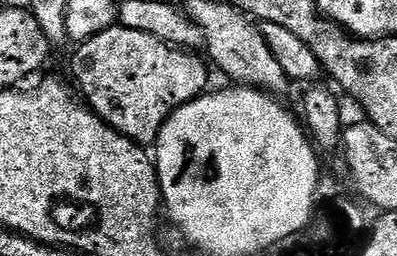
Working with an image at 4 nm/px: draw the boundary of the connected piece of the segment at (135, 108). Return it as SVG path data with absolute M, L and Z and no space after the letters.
M113 27L94 35L88 41L79 42L75 49L76 54L72 57L72 73L80 84L79 92L88 108L105 125L117 129L131 141L137 141L145 147L155 146L160 128L175 109L190 103L195 97L203 97L209 88L209 66L203 56L168 45L162 39L154 39L154 35L146 35L146 31L130 31L123 27Z

